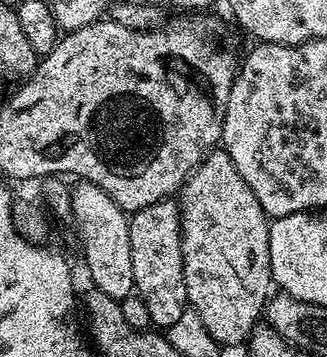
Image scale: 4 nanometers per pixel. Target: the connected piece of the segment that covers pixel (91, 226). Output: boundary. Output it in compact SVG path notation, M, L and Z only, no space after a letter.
M81 181L77 185L71 189L72 210L74 210L76 230L80 232L88 274L93 282L91 285L97 291L109 294L115 300L121 301L135 291L129 215L124 213L98 185L88 181Z

